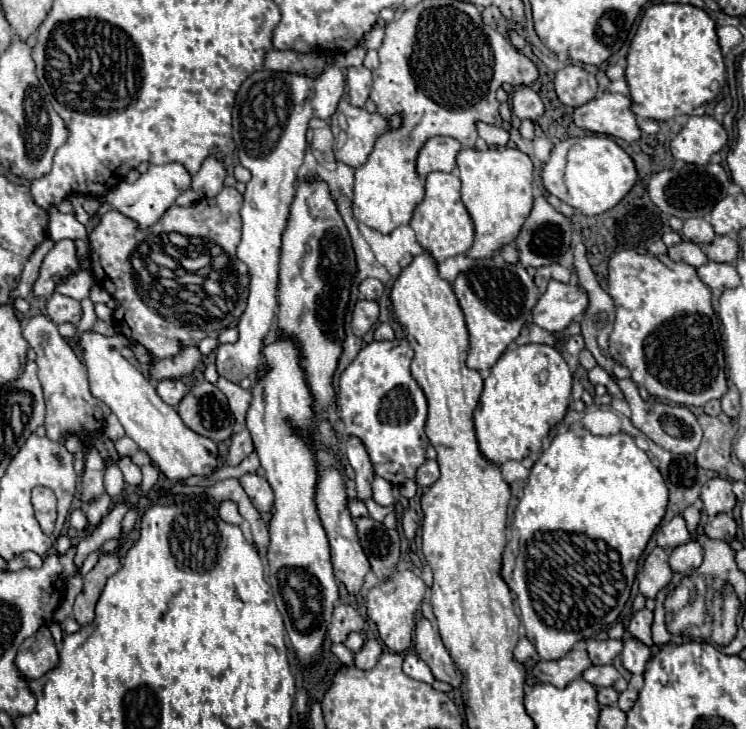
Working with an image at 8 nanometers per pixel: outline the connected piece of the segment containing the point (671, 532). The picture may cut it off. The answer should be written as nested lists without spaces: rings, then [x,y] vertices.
[[[676,515],[670,523],[666,523],[666,525],[662,525],[658,529],[656,539],[658,539],[658,547],[662,547],[666,551],[672,551],[674,547],[688,543],[690,541],[690,533],[686,529],[686,521],[680,515]]]

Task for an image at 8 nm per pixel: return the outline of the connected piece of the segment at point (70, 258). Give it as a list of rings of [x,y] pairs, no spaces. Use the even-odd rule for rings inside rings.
[[[62,239],[54,243],[54,247],[48,251],[48,255],[42,261],[34,293],[38,297],[48,297],[48,293],[52,293],[52,281],[58,281],[62,275],[66,275],[72,265],[78,265],[76,243],[72,239]]]

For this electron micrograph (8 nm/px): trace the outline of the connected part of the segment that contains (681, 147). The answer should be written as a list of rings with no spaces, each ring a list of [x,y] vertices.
[[[690,117],[682,131],[670,143],[674,159],[694,165],[708,165],[710,157],[726,145],[724,127],[714,117]]]

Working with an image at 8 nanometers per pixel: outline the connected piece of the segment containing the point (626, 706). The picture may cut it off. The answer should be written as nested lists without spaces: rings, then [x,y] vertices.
[[[634,689],[622,691],[620,697],[618,697],[618,707],[620,707],[622,711],[630,711],[632,705],[634,705],[634,701],[636,701],[636,697],[638,697],[638,691],[634,691]]]

